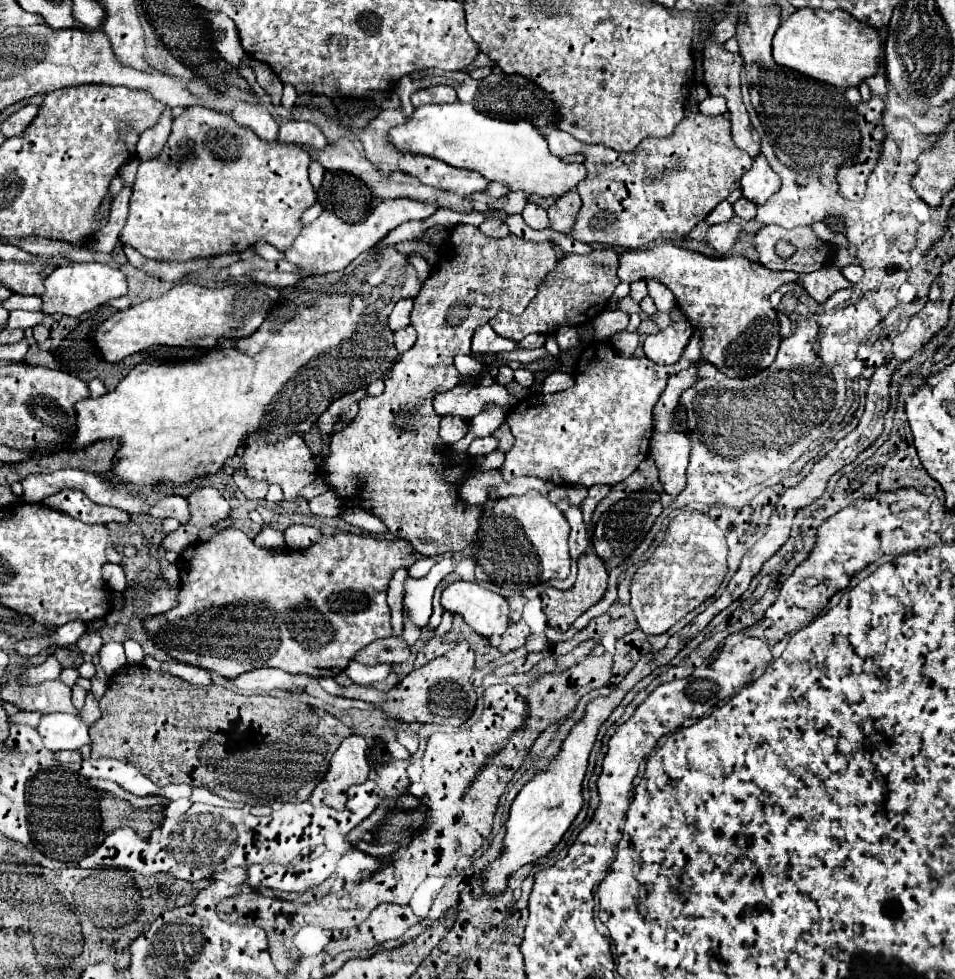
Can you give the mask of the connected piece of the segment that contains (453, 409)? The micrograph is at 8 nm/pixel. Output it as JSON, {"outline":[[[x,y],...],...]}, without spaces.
{"outline":[[[491,384],[491,386],[473,386],[471,390],[465,386],[457,386],[449,392],[443,392],[439,396],[435,396],[435,412],[439,416],[443,414],[459,414],[461,418],[473,418],[477,416],[487,402],[495,402],[501,408],[509,408],[507,404],[507,390],[499,384]]]}

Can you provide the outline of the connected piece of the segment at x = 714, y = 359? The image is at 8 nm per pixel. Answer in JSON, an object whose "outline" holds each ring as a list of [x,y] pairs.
{"outline":[[[657,244],[621,254],[617,276],[621,282],[647,280],[651,276],[661,280],[675,294],[677,306],[691,326],[697,326],[703,360],[717,366],[725,376],[747,378],[775,360],[781,336],[769,296],[781,284],[795,282],[795,272],[773,272],[739,254],[709,258],[673,244]]]}

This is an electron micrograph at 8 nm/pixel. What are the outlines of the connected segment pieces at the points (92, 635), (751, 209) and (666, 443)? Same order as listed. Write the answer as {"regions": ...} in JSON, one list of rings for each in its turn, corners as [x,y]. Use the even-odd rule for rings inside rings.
{"regions":[[[[89,630],[87,634],[83,634],[77,642],[77,648],[83,652],[83,654],[89,654],[89,656],[97,656],[99,654],[99,648],[101,648],[101,636],[93,630]]],[[[739,198],[735,204],[733,204],[733,208],[735,208],[735,214],[737,216],[741,216],[743,220],[753,220],[755,218],[755,204],[753,202],[749,202],[749,200],[745,200],[745,198]]],[[[653,432],[649,456],[655,460],[663,490],[677,498],[687,484],[687,464],[691,454],[691,440],[679,432]]]]}

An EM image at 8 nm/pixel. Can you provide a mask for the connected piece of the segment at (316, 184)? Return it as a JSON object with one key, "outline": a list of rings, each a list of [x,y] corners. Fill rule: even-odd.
{"outline":[[[313,162],[313,164],[309,166],[309,180],[311,180],[311,184],[313,184],[313,188],[315,188],[315,190],[319,190],[319,188],[321,188],[323,174],[325,174],[325,170],[323,170],[323,166],[321,166],[319,162]]]}

